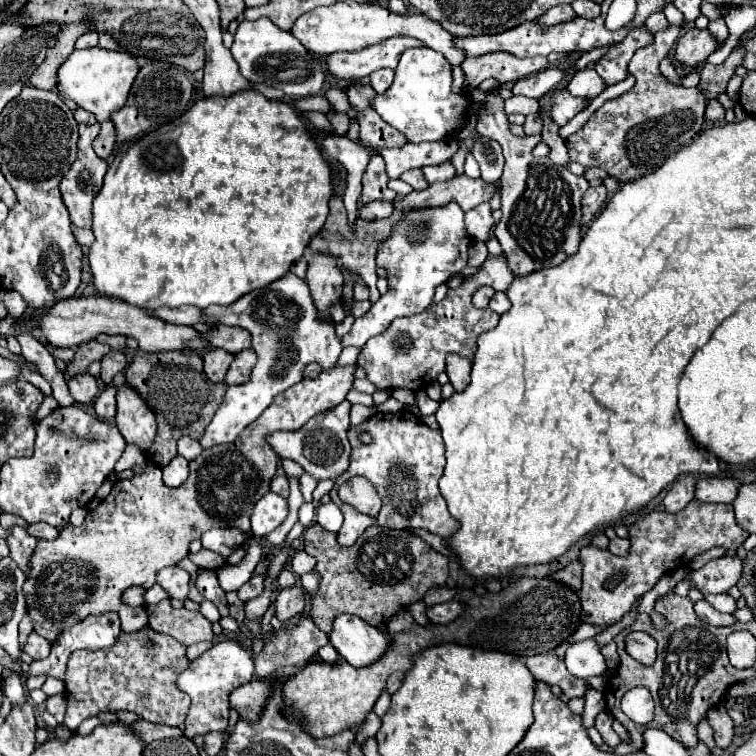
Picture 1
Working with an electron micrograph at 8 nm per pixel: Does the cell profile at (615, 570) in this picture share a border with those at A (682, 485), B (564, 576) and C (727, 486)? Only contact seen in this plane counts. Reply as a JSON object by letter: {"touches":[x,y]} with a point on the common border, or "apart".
{"A":{"touches":[677,512]},"B":{"touches":[581,576]},"C":{"touches":[712,502]}}

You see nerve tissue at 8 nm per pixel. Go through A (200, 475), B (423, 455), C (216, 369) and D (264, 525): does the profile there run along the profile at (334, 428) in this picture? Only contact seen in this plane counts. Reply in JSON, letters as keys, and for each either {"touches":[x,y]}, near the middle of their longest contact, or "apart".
{"A":{"touches":[297,428]},"B":{"touches":[349,454]},"C":"apart","D":"apart"}

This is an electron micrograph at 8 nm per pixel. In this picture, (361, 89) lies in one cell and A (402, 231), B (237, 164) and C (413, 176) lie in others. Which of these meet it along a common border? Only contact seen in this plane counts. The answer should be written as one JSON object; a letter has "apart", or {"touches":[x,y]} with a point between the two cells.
{"A":"apart","B":"apart","C":"apart"}

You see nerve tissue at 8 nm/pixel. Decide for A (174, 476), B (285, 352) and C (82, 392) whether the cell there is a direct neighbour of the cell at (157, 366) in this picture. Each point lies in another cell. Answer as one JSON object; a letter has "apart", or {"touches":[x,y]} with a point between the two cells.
{"A":{"touches":[169,462]},"B":{"touches":[214,413]},"C":"apart"}

